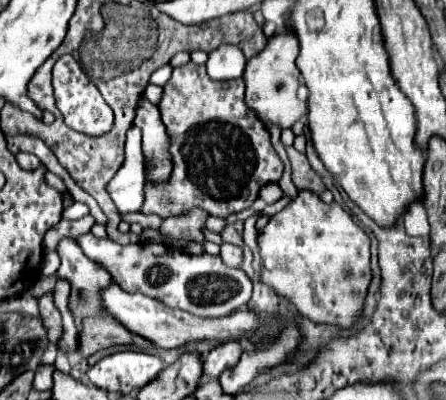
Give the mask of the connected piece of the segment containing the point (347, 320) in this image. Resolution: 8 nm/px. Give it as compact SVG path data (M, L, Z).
M311 191L299 195L257 235L261 255L261 281L285 295L301 315L317 323L351 327L371 281L369 237L337 203L323 203Z

